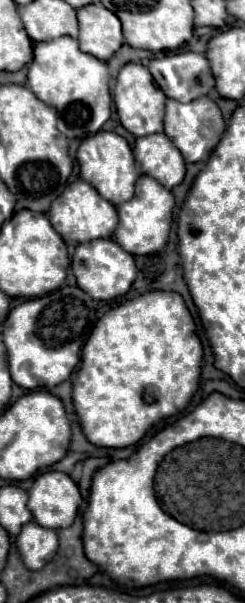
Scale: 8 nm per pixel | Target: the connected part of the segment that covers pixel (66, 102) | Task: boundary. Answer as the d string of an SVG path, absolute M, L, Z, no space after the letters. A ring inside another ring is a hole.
M62 36L50 42L34 44L34 62L28 68L28 88L46 104L58 112L58 130L66 138L94 136L102 124L110 118L110 90L108 70L98 58L84 54L78 42L70 36Z

